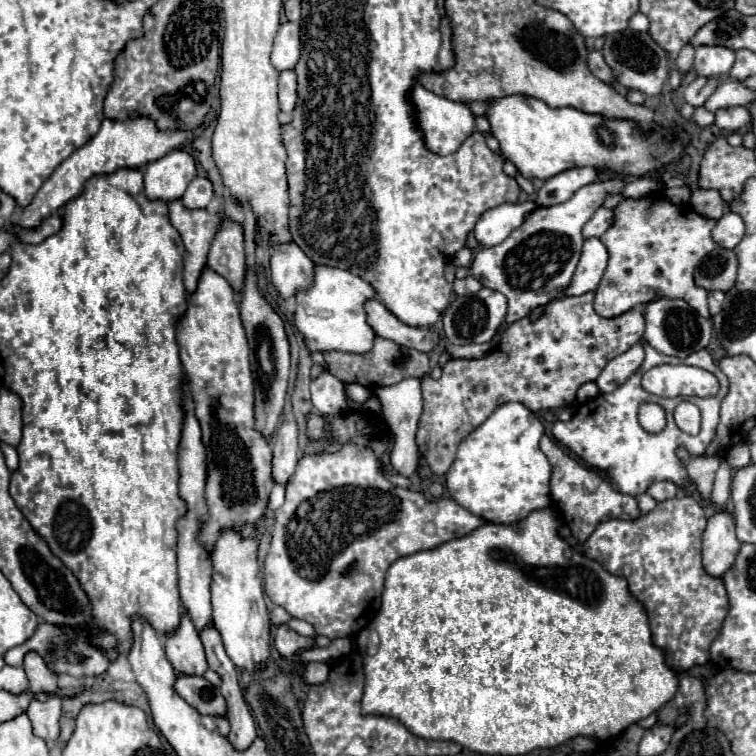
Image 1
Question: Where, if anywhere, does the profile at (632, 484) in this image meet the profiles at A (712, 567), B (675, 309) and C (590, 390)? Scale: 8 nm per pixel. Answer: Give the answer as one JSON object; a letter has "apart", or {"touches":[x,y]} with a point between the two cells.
{"A":"apart","B":{"touches":[670,354]},"C":{"touches":[589,399]}}

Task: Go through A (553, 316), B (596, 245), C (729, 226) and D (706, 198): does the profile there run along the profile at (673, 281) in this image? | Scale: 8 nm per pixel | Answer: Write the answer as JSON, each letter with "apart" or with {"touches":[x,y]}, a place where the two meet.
{"A":{"touches":[610,316]},"B":{"touches":[607,261]},"C":{"touches":[711,234]},"D":{"touches":[700,213]}}

